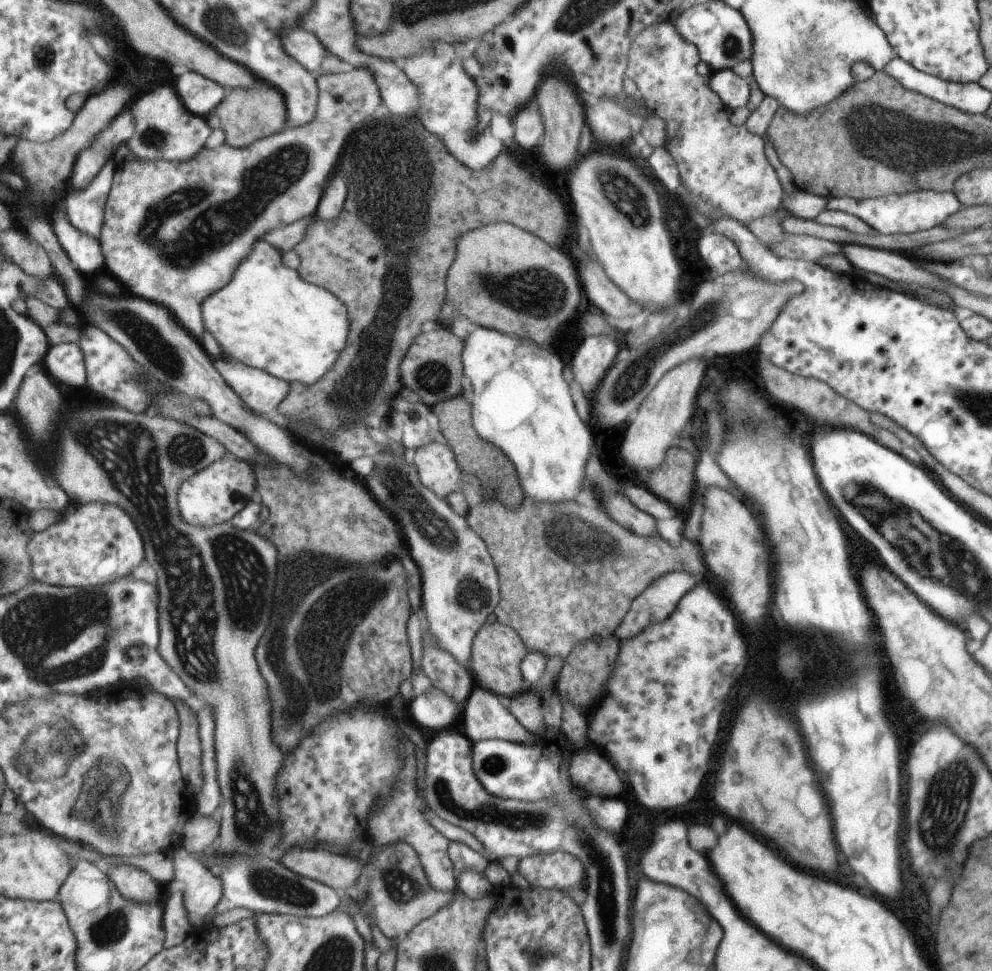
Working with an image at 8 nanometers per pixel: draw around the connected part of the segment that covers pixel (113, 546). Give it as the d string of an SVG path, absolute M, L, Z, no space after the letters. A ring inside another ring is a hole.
M71 500L52 525L31 537L28 553L35 578L57 586L99 586L131 574L145 558L146 544L134 518L121 505Z

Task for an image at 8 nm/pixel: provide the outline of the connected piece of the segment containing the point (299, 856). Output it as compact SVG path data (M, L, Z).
M324 849L290 850L277 862L285 868L312 880L317 880L339 892L351 890L359 877L361 864L354 857L343 857Z

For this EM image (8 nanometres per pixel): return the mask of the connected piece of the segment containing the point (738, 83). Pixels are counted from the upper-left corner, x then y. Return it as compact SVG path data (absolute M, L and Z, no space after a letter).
M731 69L712 71L708 75L708 87L729 112L745 107L749 98L747 79L740 78Z

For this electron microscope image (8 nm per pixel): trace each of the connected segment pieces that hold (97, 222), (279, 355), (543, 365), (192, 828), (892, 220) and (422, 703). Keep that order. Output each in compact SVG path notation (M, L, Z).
M114 156L109 157L101 172L97 173L85 190L69 190L65 198L67 214L73 226L98 239L101 239L105 224L106 204L117 167Z
M267 242L258 243L255 256L251 256L251 260L239 268L239 276L235 276L235 280L223 288L223 292L217 292L211 300L207 300L207 308L203 308L203 312L207 312L207 328L213 332L225 352L278 379L304 385L319 384L346 350L353 326L351 311L348 304L335 293L305 282L297 269L285 266L282 252L277 252Z
M475 326L467 335L465 354L462 355L462 362L463 364L467 364L466 377L469 378L472 386L473 395L469 403L473 406L473 427L475 428L475 432L478 432L483 440L489 441L494 447L501 449L514 462L526 501L533 503L538 503L539 501L547 501L549 503L562 503L563 501L569 501L575 504L583 503L586 499L585 490L589 488L584 464L589 454L589 442L591 442L591 438L589 438L589 428L585 430L585 426L581 424L581 420L577 418L577 412L573 408L571 394L567 392L569 388L567 388L567 384L565 384L565 380L561 376L561 362L553 354L549 354L547 350L531 344L529 340L515 338L515 336L509 336L505 332L496 329L481 328L480 326Z
M197 814L187 821L184 828L183 848L189 854L203 854L219 836L221 824L213 816Z
M919 189L874 199L854 199L841 195L828 199L825 209L845 211L870 226L877 234L888 235L889 233L917 232L917 230L927 230L935 225L941 225L949 215L960 211L963 206L952 191L938 193Z
M433 686L418 696L410 695L406 704L410 722L423 730L423 734L427 734L427 730L443 730L455 720L460 722L455 702Z

